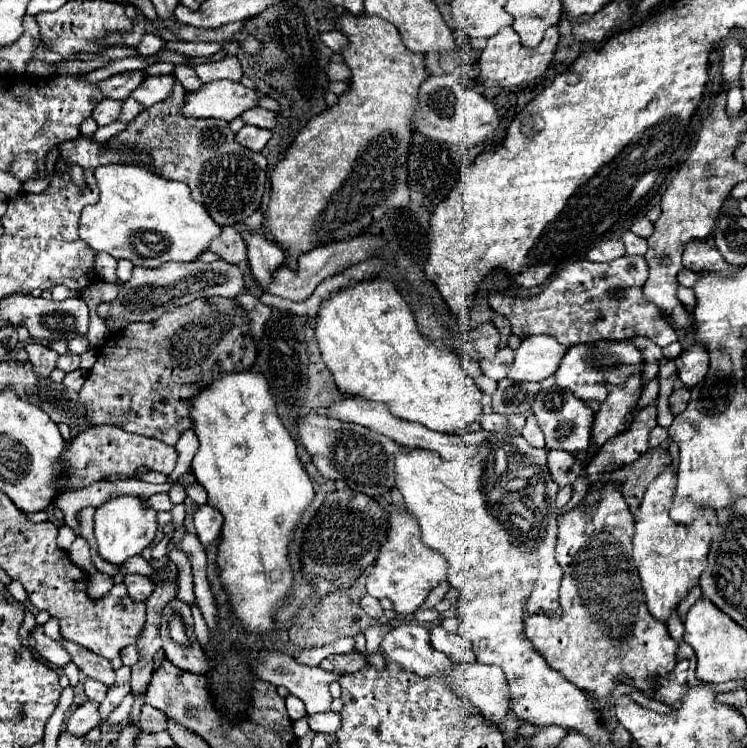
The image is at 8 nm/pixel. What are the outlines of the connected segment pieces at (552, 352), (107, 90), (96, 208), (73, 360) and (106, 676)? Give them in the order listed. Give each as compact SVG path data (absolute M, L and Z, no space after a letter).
M529 336L515 350L515 362L511 364L509 378L515 382L541 382L557 372L565 352L567 346L559 344L553 336Z
M141 70L121 72L117 76L111 76L103 82L99 82L99 90L103 90L103 94L107 94L107 98L125 100L143 80L145 80L145 72L141 72Z
M107 164L95 170L95 178L99 184L99 202L87 206L81 214L79 222L79 236L97 252L107 252L113 258L131 260L133 264L145 266L159 266L163 262L193 262L201 252L205 252L221 234L221 226L213 222L207 210L191 198L189 186L183 182L173 182L161 176L153 176L143 166L133 164Z
M63 354L57 362L57 368L65 370L65 372L73 372L79 368L79 364L81 364L81 358L77 354Z
M63 642L63 646L67 646L67 652L73 654L73 662L77 664L77 668L85 674L85 676L93 676L97 680L101 680L105 686L113 686L115 684L115 672L109 664L107 658L93 654L91 650L85 650L79 644L71 644L71 642Z

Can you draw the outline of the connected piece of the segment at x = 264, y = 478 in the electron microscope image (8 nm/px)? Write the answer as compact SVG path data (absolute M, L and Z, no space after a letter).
M255 366L233 374L223 374L217 380L203 384L193 396L191 420L193 432L199 440L199 450L193 458L191 470L209 496L207 504L221 510L225 516L217 556L221 582L231 596L237 622L247 630L269 634L275 628L273 612L281 608L285 594L291 590L293 572L287 562L287 546L303 510L313 500L313 484L297 456L295 440L277 414L269 384Z

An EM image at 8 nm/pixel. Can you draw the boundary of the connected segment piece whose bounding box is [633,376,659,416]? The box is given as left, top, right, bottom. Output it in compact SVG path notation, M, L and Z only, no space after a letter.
M657 376L650 380L647 383L647 386L643 388L640 399L637 403L637 409L633 411L633 415L636 416L639 411L647 407L650 403L652 403L658 396L659 391L659 381L657 380Z

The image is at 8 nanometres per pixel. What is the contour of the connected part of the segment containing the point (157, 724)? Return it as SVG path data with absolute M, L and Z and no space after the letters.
M145 704L141 708L141 716L139 716L139 726L143 732L157 732L157 730L167 730L167 718L163 712L159 712L157 708Z

